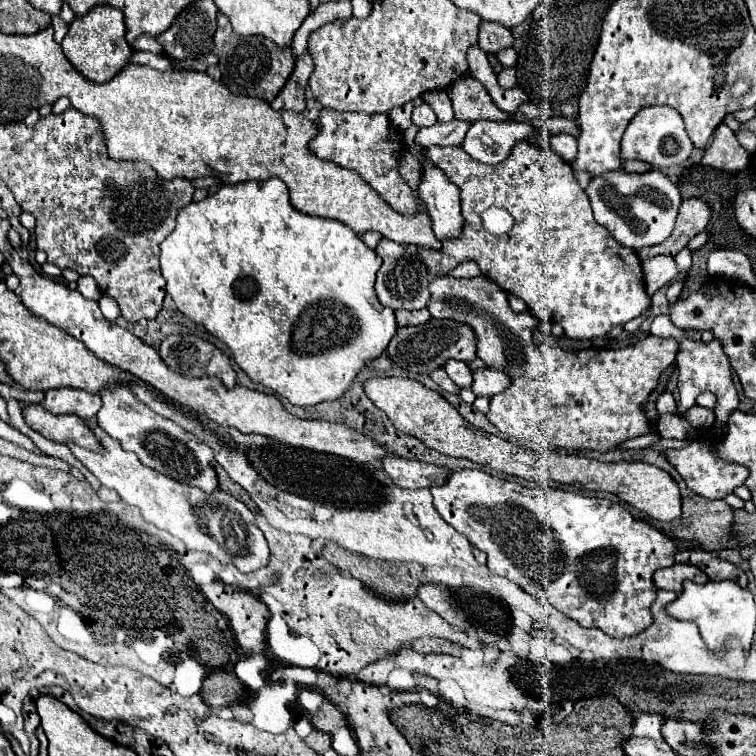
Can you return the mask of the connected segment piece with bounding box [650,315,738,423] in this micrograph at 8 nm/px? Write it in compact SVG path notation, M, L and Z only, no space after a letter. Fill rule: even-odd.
M660 315L660 317L654 317L652 325L650 325L650 333L656 335L656 337L674 337L680 345L680 351L678 351L678 357L676 357L676 363L678 363L678 369L680 369L680 401L676 403L676 413L678 415L684 415L692 405L694 405L694 399L698 393L702 391L712 391L718 399L718 409L716 409L716 421L720 423L728 423L728 417L732 411L738 409L738 395L736 395L736 389L732 385L732 371L730 371L730 359L728 355L724 353L720 341L710 341L710 343L702 343L702 341L692 341L684 335L682 329L678 329L668 315Z

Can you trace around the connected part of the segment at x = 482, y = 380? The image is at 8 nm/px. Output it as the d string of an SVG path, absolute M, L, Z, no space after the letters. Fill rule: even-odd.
M484 367L472 373L474 375L474 383L472 383L472 391L480 397L492 397L504 389L510 387L510 377L504 371L496 371L492 367Z

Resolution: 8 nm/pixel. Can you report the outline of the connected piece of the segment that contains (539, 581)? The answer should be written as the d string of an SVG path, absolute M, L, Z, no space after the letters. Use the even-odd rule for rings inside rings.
M462 469L450 475L450 479L446 481L446 485L442 487L432 487L430 489L434 495L434 507L436 511L444 517L444 521L448 521L448 525L452 525L458 533L466 535L470 539L470 543L482 551L486 551L488 555L488 569L496 575L506 577L508 581L514 581L518 587L522 587L530 597L534 597L538 603L550 603L552 607L556 607L558 611L562 611L566 617L578 621L582 627L586 629L602 629L606 635L614 637L614 639L622 639L622 637L634 637L642 631L646 631L652 625L652 613L650 607L656 601L656 585L652 575L662 569L662 567L672 567L674 561L674 553L678 551L676 543L666 537L662 531L658 531L656 527L638 521L632 517L632 513L628 509L624 509L618 503L612 503L610 499L600 499L600 497L586 497L586 495L578 495L578 493L570 493L558 487L540 487L540 489L532 489L532 487L524 487L518 485L514 481L506 481L506 479L498 479L492 477L484 471L476 471L476 469Z

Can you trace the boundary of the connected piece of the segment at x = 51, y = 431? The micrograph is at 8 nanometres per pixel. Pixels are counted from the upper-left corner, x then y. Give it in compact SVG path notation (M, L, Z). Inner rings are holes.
M34 403L26 405L22 409L22 415L24 415L24 421L30 425L30 429L34 429L36 433L40 433L50 441L56 441L56 443L74 441L76 445L86 447L90 451L102 449L96 437L92 435L92 431L76 415L54 415Z

